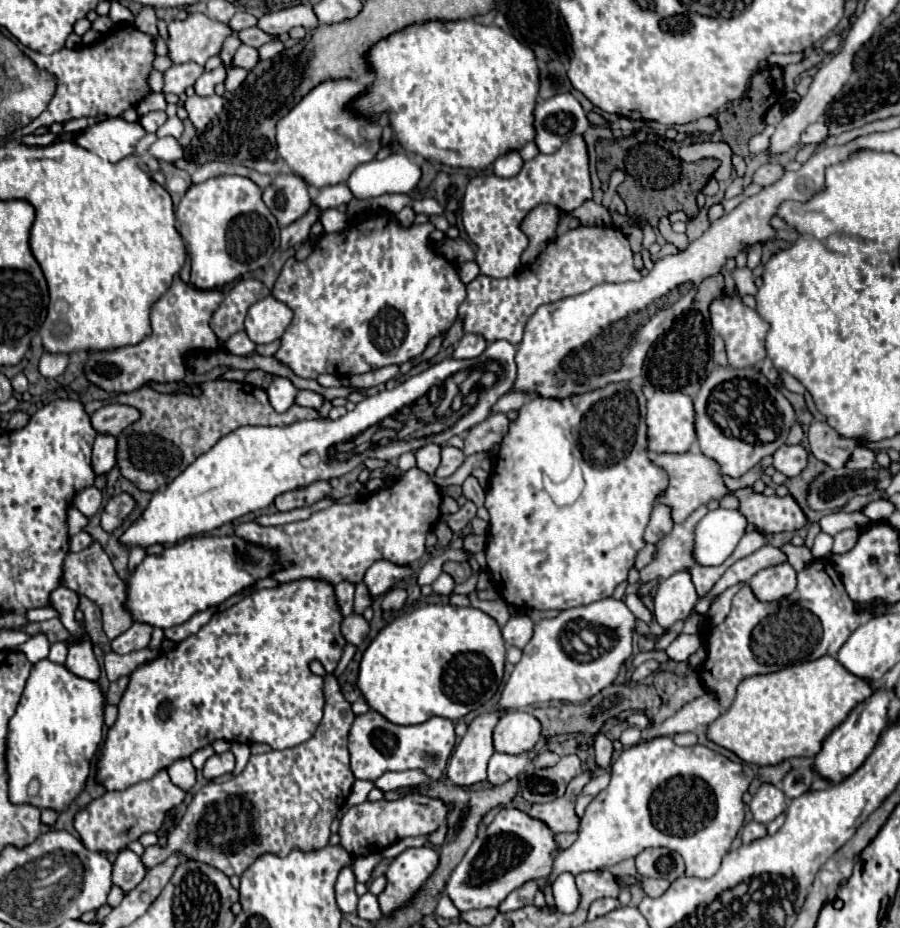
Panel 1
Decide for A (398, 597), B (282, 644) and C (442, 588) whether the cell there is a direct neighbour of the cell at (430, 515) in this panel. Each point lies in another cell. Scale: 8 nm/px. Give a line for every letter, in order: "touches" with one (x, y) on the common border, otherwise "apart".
A: apart
B: touches (310, 579)
C: apart

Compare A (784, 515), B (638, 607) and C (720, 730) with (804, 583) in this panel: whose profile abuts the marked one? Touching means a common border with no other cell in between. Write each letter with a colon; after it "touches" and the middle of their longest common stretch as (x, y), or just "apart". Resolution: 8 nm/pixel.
A: apart
B: apart
C: touches (774, 671)

